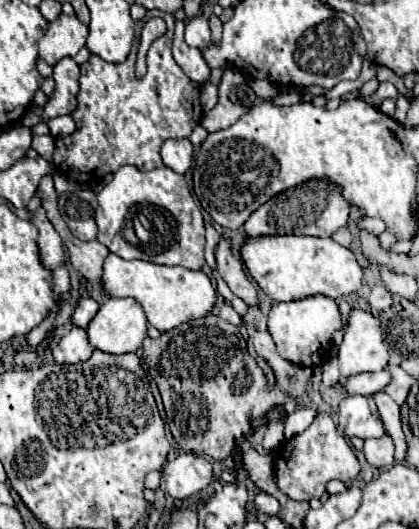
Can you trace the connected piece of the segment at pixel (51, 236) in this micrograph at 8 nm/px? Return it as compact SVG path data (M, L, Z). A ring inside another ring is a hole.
M37 208L31 222L37 226L39 230L39 252L41 252L41 260L49 270L55 270L59 264L65 262L65 250L63 250L63 242L61 236L55 232L53 224L47 220L45 208Z

